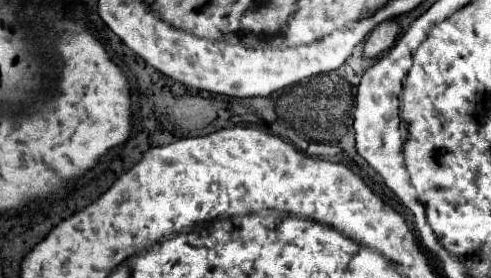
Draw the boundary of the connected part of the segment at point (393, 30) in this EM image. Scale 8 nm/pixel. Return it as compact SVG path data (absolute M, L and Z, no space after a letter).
M396 20L382 22L376 30L372 30L368 40L364 42L364 56L374 58L374 56L386 52L394 44L398 32L400 32L400 24Z

